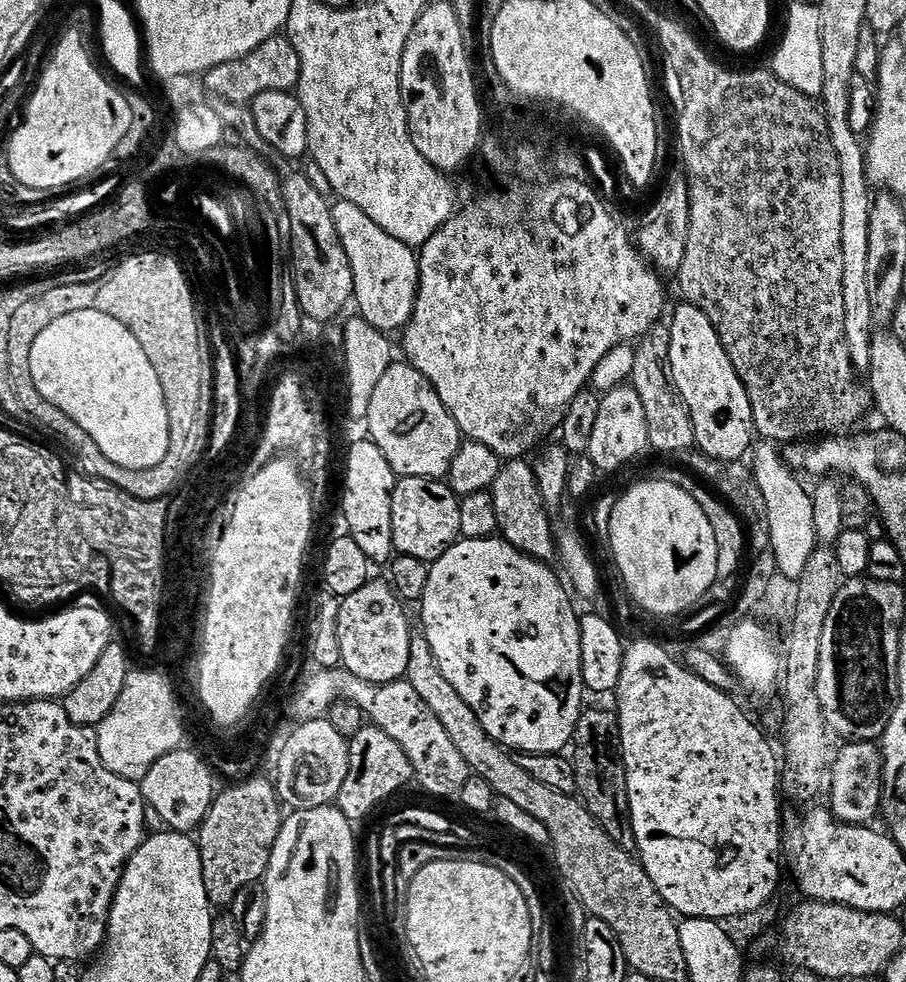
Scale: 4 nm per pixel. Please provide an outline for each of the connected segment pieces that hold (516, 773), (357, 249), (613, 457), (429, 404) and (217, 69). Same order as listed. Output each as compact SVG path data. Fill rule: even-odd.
M423 634L413 635L410 642L410 666L406 679L412 683L414 690L418 690L422 702L426 702L430 710L434 710L434 718L442 722L446 734L450 734L450 742L458 746L458 754L466 758L468 767L473 773L490 782L492 791L497 797L514 802L514 806L522 810L532 808L532 776L526 774L526 770L522 770L519 759L515 755L501 748L494 738L486 734L486 730L482 730L482 722L478 722L474 710L470 710L466 702L462 702L462 694L458 694L458 690L454 690L454 686L446 682L442 670L438 670L434 650L430 650L430 642Z
M337 199L335 203L331 205L334 226L354 274L355 311L375 330L399 333L408 327L412 311L416 309L416 295L420 292L417 253L406 242L394 238L394 234L386 234L386 230L382 230L366 210L354 206L354 202Z
M630 384L605 392L596 410L594 434L590 434L590 446L586 456L592 460L597 473L616 472L632 464L650 448L650 430L646 426L646 410L636 388Z
M393 362L375 387L374 396L370 399L366 426L368 426L367 435L382 450L382 454L386 454L386 462L390 462L397 477L432 479L447 477L460 445L464 441L457 420L452 418L447 406L438 398L432 383L407 362L401 362L401 364Z
M277 34L240 60L214 66L209 72L203 73L202 81L207 91L220 94L230 103L247 105L258 98L258 94L292 92L300 82L300 55L287 35Z

